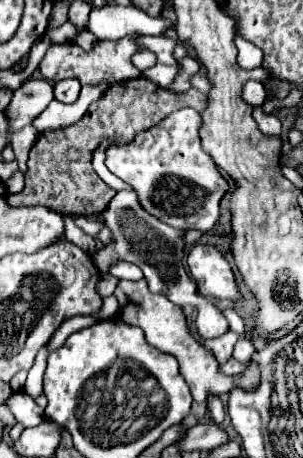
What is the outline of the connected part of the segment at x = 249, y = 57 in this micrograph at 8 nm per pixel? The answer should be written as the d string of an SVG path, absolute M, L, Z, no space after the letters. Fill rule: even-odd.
M235 25L235 43L239 45L239 65L243 65L245 69L255 69L261 65L261 59L263 59L261 51L253 43L241 37L239 25Z

